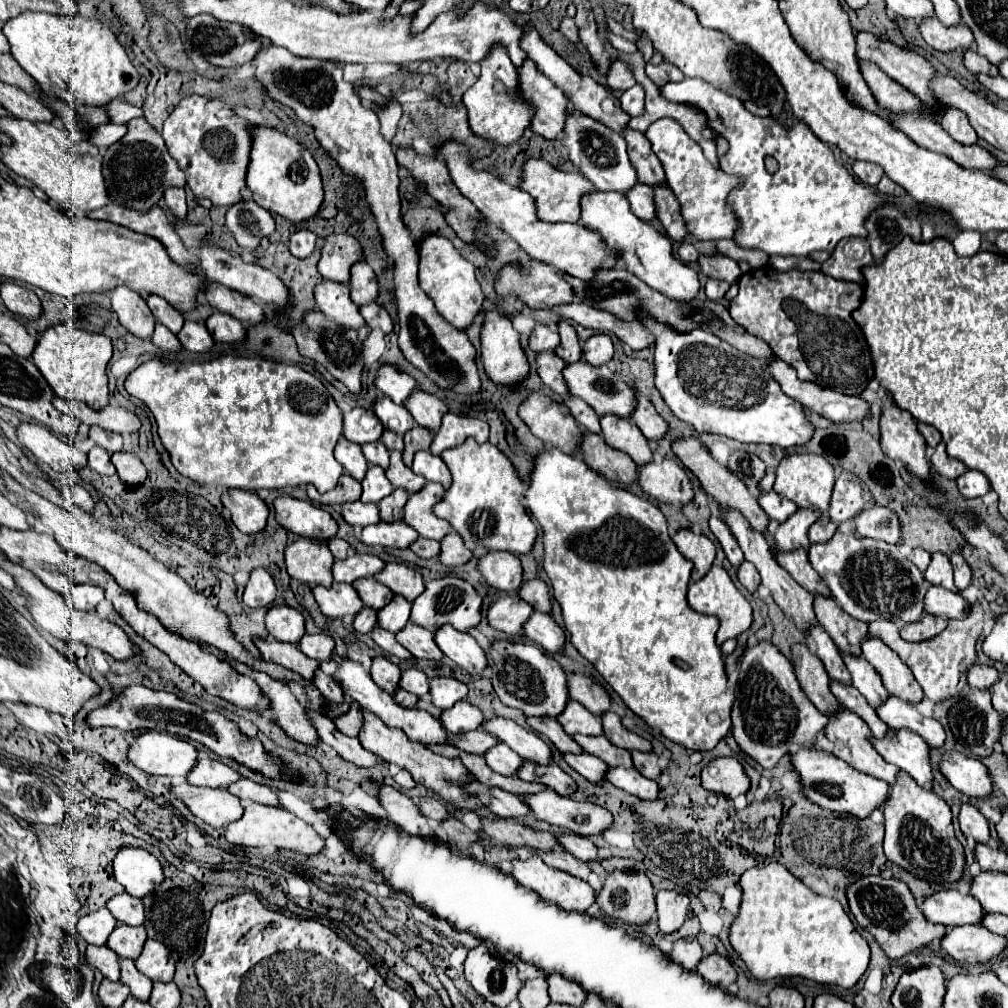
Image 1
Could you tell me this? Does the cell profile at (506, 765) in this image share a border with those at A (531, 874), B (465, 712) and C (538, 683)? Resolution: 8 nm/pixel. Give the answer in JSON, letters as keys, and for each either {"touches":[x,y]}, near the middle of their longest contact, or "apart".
{"A":"apart","B":"apart","C":"apart"}

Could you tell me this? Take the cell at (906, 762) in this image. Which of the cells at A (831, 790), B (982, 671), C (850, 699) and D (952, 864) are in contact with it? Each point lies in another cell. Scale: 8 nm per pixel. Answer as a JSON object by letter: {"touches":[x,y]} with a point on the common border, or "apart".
{"A":"apart","B":"apart","C":{"touches":[881,737]},"D":{"touches":[915,780]}}

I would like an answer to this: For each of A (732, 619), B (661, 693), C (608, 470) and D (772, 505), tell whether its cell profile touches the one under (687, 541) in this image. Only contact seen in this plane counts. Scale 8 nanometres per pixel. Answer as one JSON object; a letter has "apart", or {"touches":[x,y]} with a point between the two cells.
{"A":{"touches":[703,576]},"B":{"touches":[682,555]},"C":"apart","D":"apart"}

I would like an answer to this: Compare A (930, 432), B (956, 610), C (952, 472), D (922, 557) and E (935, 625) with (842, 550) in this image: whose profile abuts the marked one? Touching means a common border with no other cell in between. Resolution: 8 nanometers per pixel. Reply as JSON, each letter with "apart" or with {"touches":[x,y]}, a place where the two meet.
{"A":"apart","B":{"touches":[924,597]},"C":"apart","D":{"touches":[910,560]},"E":{"touches":[913,622]}}

